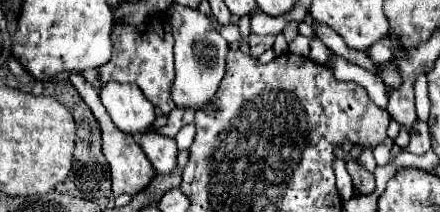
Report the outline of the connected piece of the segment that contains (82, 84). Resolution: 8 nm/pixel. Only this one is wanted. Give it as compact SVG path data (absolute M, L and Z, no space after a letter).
M71 71L69 73L69 81L71 85L79 91L79 95L83 97L83 101L87 103L87 107L95 113L95 119L99 121L99 127L103 131L103 155L109 161L111 167L111 179L113 179L113 195L121 195L121 193L129 193L135 195L139 193L143 187L147 187L147 183L153 179L155 169L151 169L151 163L147 161L143 149L139 147L139 143L135 141L135 137L127 137L127 133L119 133L119 129L115 129L115 123L109 119L105 107L99 101L99 91L95 91L95 87L81 75Z

